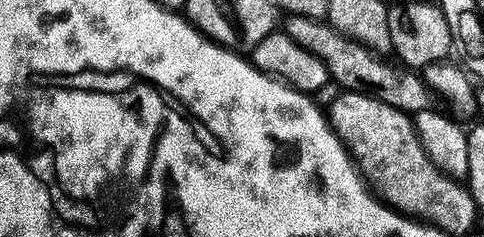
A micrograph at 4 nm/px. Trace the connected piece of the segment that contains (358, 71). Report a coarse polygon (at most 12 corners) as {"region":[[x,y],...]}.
{"region":[[291,16],[283,33],[326,64],[344,92],[415,116],[433,109],[419,73]]}

